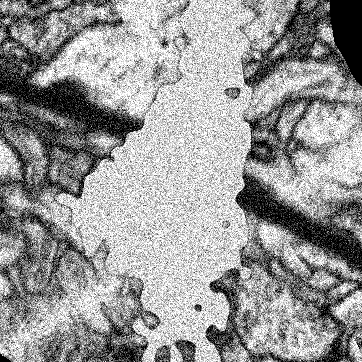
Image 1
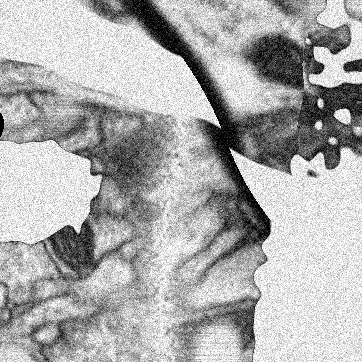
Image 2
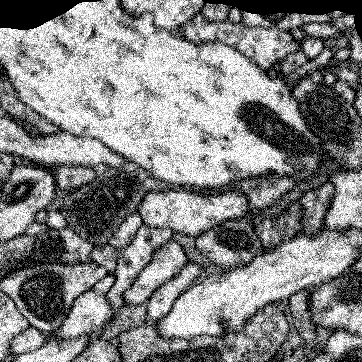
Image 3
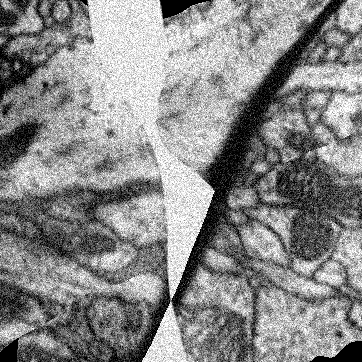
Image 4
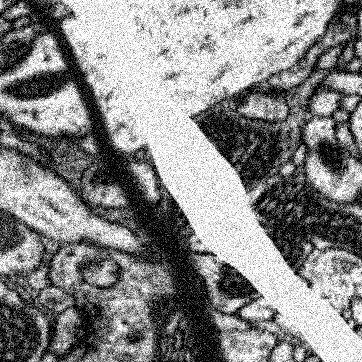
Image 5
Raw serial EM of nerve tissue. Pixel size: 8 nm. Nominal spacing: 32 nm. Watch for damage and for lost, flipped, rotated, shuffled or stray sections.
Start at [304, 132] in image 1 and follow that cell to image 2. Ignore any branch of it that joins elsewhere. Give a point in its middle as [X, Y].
[13, 111]

